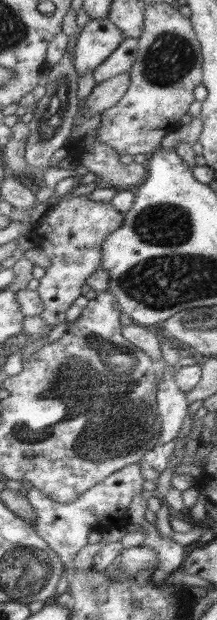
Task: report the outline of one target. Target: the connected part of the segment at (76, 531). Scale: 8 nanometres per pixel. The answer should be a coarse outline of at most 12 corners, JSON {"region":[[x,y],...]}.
{"region":[[135,463],[114,471],[69,503],[31,487],[31,525],[72,566],[90,531],[129,523],[141,493]]}

